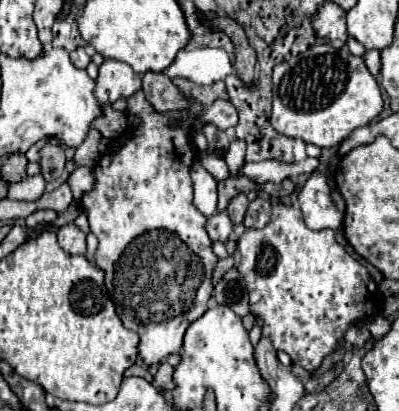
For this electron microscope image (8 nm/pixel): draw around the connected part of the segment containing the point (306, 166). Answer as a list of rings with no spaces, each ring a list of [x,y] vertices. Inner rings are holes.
[[[305,158],[303,162],[289,162],[289,164],[285,164],[281,160],[265,160],[265,162],[243,164],[241,174],[251,178],[253,182],[259,182],[259,184],[265,184],[265,182],[281,184],[285,178],[315,172],[317,164],[319,164],[317,158]]]

